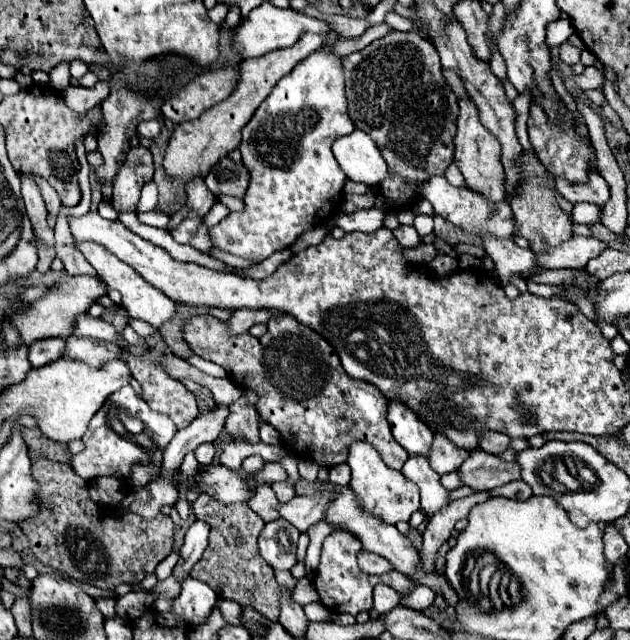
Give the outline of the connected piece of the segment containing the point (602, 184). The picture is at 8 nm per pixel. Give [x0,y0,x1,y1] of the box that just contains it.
[555,173,609,207]

